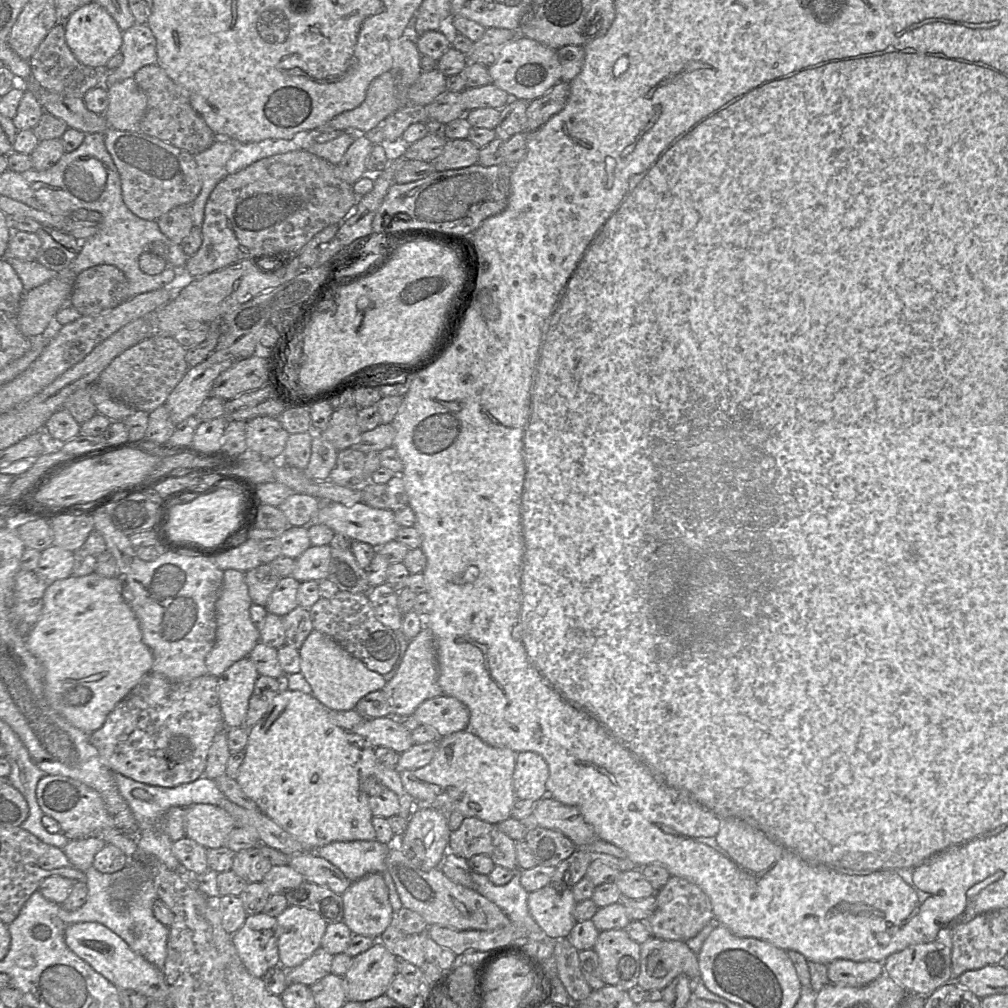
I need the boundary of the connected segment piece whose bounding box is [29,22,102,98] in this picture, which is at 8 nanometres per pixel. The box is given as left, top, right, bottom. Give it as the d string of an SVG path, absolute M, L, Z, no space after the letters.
M59 22L49 31L29 62L31 78L50 92L83 98L88 90L102 84L102 69L82 64L70 50L65 38L64 22Z

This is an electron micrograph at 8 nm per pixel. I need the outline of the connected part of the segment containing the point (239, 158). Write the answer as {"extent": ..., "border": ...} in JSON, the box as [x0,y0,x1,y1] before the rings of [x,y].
{"extent":[226,139,302,174],"border":[[[267,139],[258,143],[242,144],[228,160],[226,171],[234,174],[263,158],[295,150],[302,149],[298,149],[293,140]]]}

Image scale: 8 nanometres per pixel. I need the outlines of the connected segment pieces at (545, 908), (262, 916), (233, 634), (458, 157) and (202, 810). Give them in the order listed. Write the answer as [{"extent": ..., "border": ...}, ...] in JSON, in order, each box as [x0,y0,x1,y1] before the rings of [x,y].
[{"extent":[528,885,577,939],"border":[[[547,885],[528,895],[529,913],[551,939],[568,938],[577,923],[572,889],[557,890]]]},{"extent":[231,912,279,978],"border":[[[263,912],[247,916],[241,928],[231,935],[232,945],[247,971],[258,978],[279,965],[276,917]]]},{"extent":[205,569,259,678],"border":[[[235,569],[225,570],[222,589],[215,604],[215,643],[205,659],[208,674],[218,678],[233,663],[247,657],[259,642],[259,629],[250,617],[251,605],[252,601],[245,581],[245,572]]]},{"extent":[430,138,479,171],"border":[[[467,138],[448,140],[442,154],[430,162],[436,171],[465,168],[478,163],[479,151]]]},{"extent":[186,803,235,849],"border":[[[197,803],[186,807],[186,837],[207,849],[225,846],[229,833],[235,827],[234,818],[218,805]]]}]

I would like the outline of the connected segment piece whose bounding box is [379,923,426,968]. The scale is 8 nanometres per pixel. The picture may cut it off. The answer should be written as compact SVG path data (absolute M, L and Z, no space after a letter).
M390 923L379 937L379 941L399 960L421 967L426 959L423 950L423 934L404 934Z

